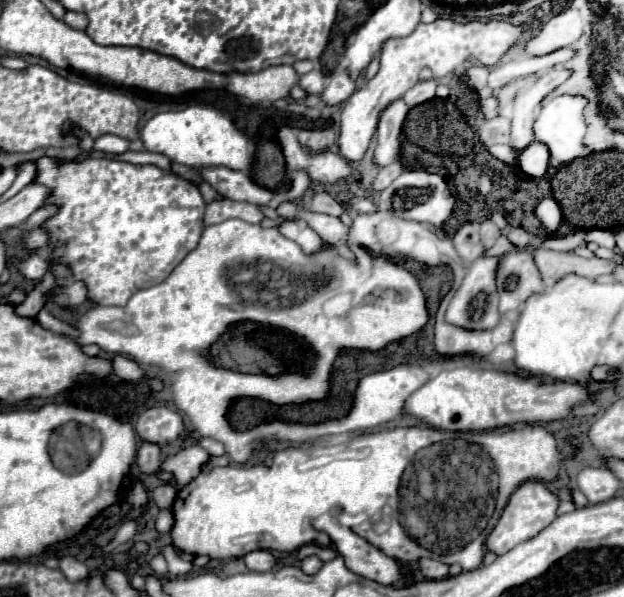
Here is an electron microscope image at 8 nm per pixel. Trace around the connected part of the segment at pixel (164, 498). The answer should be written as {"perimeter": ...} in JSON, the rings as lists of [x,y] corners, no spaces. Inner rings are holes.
{"perimeter":[[[162,484],[162,486],[156,488],[156,506],[158,506],[160,510],[170,508],[172,502],[174,502],[174,498],[176,498],[176,490],[174,490],[174,486],[170,486],[170,484]]]}

